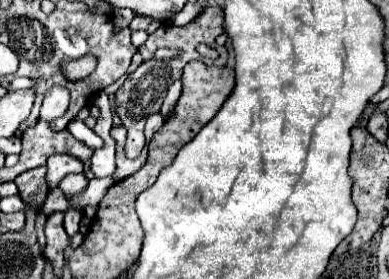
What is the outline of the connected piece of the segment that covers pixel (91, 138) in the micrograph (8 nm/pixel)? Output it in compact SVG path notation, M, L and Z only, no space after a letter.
M73 119L69 125L67 125L67 129L77 137L80 141L89 145L92 148L101 148L103 147L103 139L101 137L97 137L83 121L79 121L79 119Z

